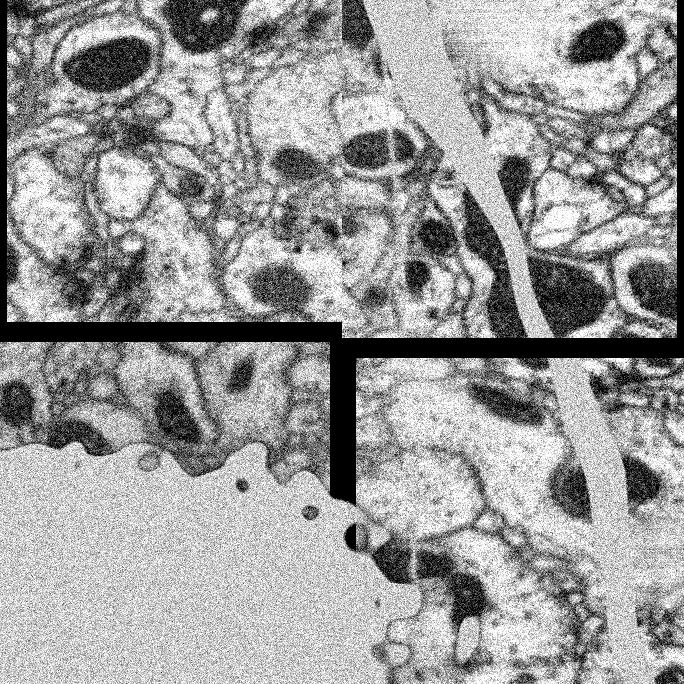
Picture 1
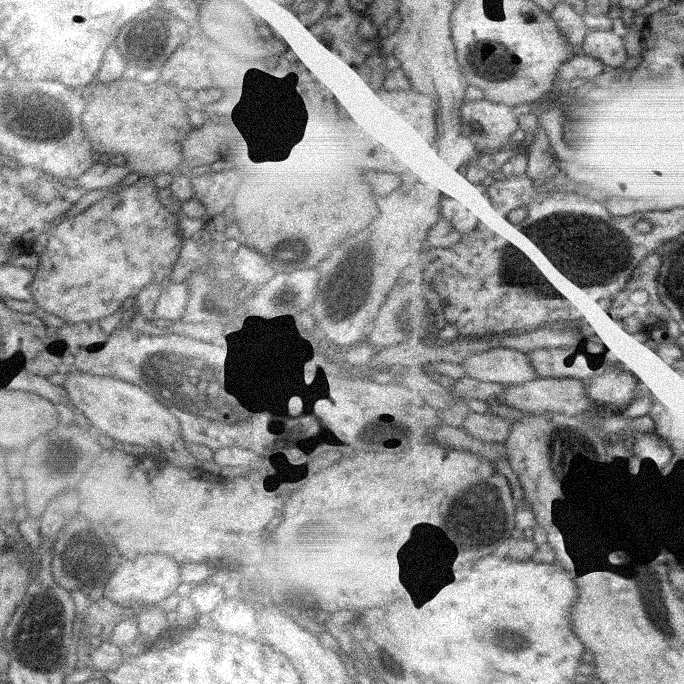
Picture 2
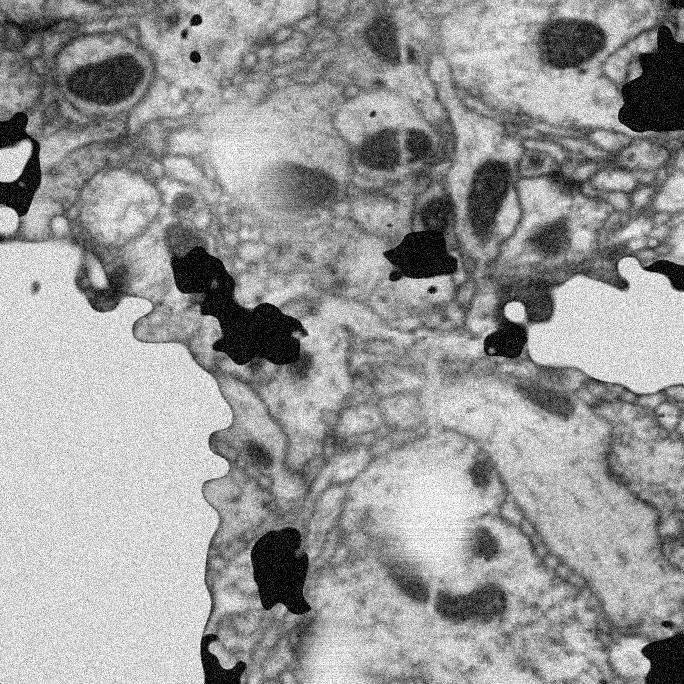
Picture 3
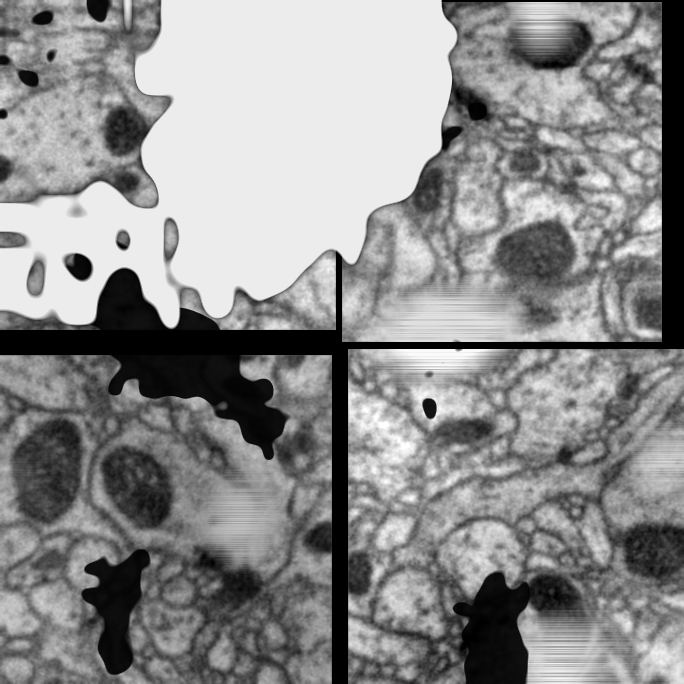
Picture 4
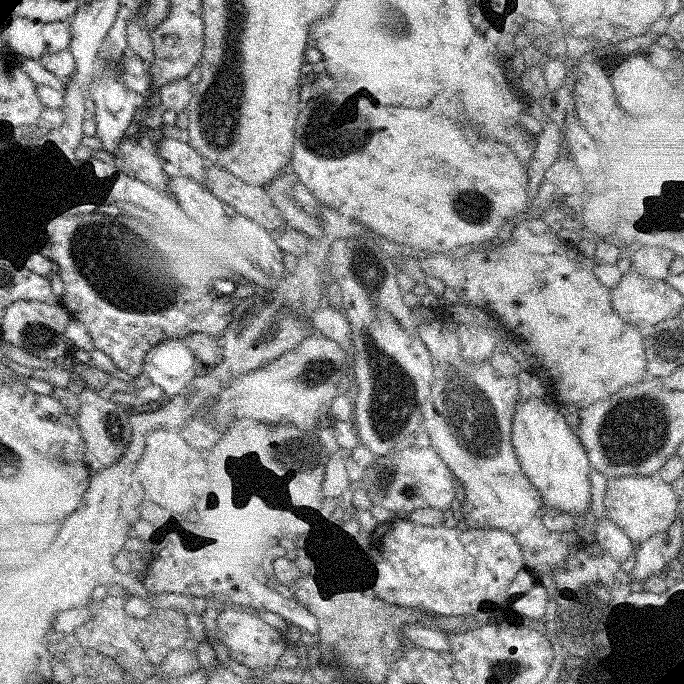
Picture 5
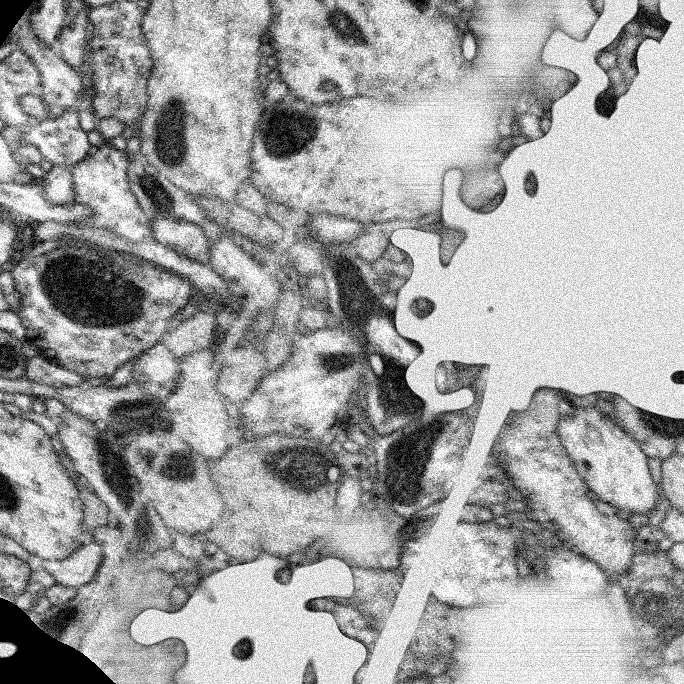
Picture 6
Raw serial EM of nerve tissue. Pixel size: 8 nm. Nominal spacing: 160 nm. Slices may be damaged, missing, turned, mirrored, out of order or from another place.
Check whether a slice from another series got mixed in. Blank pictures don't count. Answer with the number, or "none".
none

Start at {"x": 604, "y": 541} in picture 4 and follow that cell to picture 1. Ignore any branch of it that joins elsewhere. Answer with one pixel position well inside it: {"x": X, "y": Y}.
{"x": 217, "y": 113}

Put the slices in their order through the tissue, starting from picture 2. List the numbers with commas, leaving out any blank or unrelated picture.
2, 5, 6, 4, 3, 1

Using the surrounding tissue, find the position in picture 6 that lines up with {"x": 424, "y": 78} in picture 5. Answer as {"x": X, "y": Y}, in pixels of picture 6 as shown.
{"x": 369, "y": 62}

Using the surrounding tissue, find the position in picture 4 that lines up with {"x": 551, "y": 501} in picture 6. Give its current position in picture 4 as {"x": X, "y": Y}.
{"x": 451, "y": 660}

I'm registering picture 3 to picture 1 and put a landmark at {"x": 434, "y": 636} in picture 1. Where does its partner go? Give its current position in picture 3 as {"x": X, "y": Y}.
{"x": 456, "y": 615}

